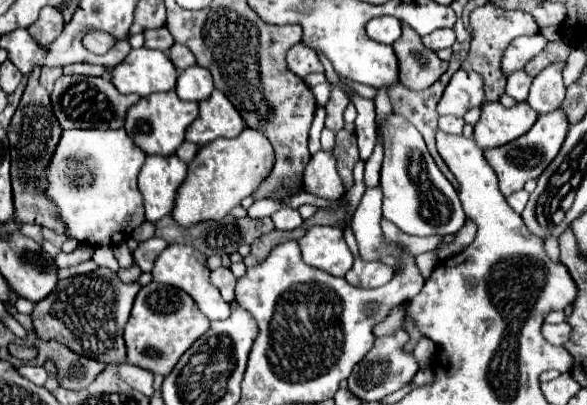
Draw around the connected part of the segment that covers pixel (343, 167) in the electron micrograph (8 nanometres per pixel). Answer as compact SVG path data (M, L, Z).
M342 129L336 133L336 147L334 147L334 157L336 157L336 169L344 181L344 189L352 189L354 177L352 169L360 161L358 155L358 145L354 139L354 133Z

